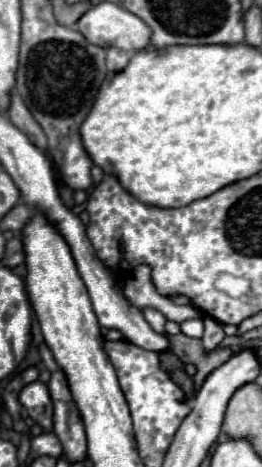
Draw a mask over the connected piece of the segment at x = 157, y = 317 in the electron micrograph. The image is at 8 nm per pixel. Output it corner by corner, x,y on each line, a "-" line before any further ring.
144,308
144,310
142,310
142,314
144,314
146,322
152,326
152,330
154,330
154,332
164,334
164,324
166,324
166,318
164,318
158,310
154,310
154,308

